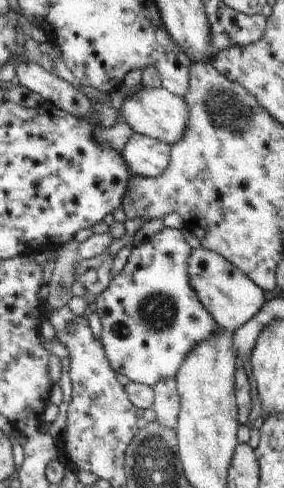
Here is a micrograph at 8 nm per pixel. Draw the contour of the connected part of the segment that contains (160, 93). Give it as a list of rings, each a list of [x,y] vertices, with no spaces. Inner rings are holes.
[[[132,69],[124,75],[123,83],[128,88],[137,88],[134,93],[127,95],[122,103],[121,112],[124,121],[134,132],[156,138],[158,141],[175,144],[182,134],[188,121],[188,110],[183,98],[170,93],[166,88],[141,87],[143,69]]]

